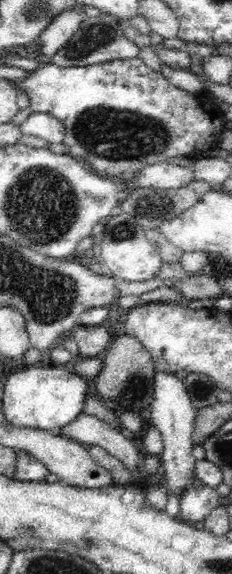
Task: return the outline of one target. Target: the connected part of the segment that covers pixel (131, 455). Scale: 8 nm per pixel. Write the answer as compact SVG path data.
M82 411L82 413L74 419L72 424L66 425L62 428L60 435L77 441L85 447L98 445L104 448L108 453L110 453L110 455L117 457L124 464L126 469L134 470L137 467L136 465L138 465L138 461L140 461L138 445L134 444L134 442L130 440L130 437L124 437L121 432L114 430L114 428L110 428L110 426L104 423L104 421L100 421L100 419L93 415L88 415L85 411Z

